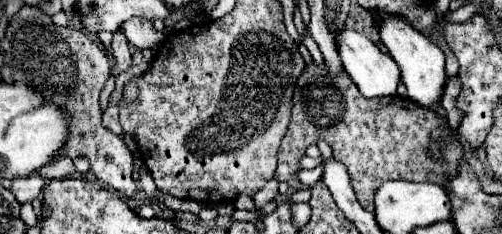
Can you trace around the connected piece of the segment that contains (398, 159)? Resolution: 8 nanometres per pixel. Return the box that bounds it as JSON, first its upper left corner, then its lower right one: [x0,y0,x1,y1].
[278,63,462,211]

